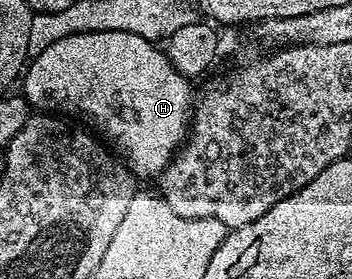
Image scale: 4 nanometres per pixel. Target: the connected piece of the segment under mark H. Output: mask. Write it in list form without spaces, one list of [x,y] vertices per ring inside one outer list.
[[[127,32],[72,34],[52,42],[48,50],[29,61],[20,80],[21,91],[35,109],[50,114],[71,112],[74,116],[83,116],[91,124],[89,127],[117,153],[135,177],[154,178],[170,165],[174,153],[188,135],[188,125],[192,119],[192,96],[190,100],[190,84],[186,81],[189,79],[175,68],[169,55],[158,47],[155,41]]]

